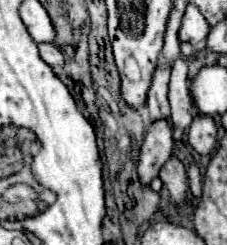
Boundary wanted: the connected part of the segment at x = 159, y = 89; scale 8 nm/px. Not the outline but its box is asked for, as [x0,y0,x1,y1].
[148,70,170,124]

